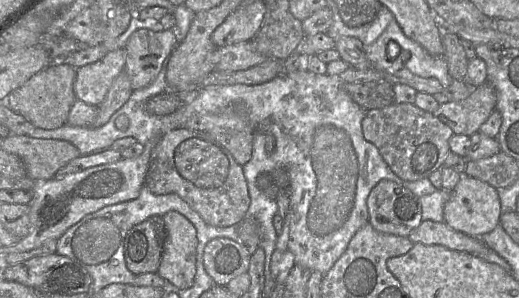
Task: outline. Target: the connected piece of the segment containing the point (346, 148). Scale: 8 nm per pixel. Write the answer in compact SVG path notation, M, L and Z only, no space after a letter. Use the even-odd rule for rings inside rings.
M393 18L390 21L388 26L384 30L384 32L372 44L370 44L368 46L364 46L364 49L365 49L367 59L370 62L371 67L369 69L359 70L359 69L356 69L352 66L349 66L349 68L347 70L345 70L343 73L337 74L337 75L328 75L327 73L326 74L315 74L309 70L307 70L307 71L291 71L291 72L283 71L282 74L278 75L274 79L272 79L268 82L262 83L262 84L258 84L258 85L204 84L200 87L200 89L197 91L197 93L192 95L189 99L185 100L184 103L179 108L177 108L174 112L167 114L167 115L149 114L144 109L145 102L147 100L149 100L150 98L168 90L168 85L167 85L167 81L166 81L166 72L167 72L167 63L168 63L168 59L167 59L167 60L165 60L161 71L158 73L156 78L153 80L153 82L142 89L138 89L138 90L133 91L129 100L119 110L117 110L111 116L109 121L106 124L104 124L103 126L98 127L98 128L94 128L92 126L71 126L68 124L64 124L64 125L62 125L58 128L55 128L55 129L44 129L44 128L40 128L40 127L35 126L33 131L27 133L27 136L33 137L33 138L66 140L77 147L80 155L89 155L95 149L110 148L115 140L120 139L120 138L124 138L124 137L134 137L138 142L140 142L144 145L144 144L150 142L151 140L157 140L157 139L161 138L163 135L165 135L166 133L168 133L171 130L183 127L183 125L187 121L187 119L190 118L191 116L193 116L194 114L219 113L220 111L223 111L232 102L244 102L246 107L247 107L247 116L255 126L255 132L256 132L256 129L259 128L263 132L266 132L266 131L271 132L276 138L274 155L273 155L273 158L271 160L274 163L276 163L278 165L278 167L285 167L289 173L289 186L286 189L282 189L282 190L288 190L288 194L289 194L290 200L291 200L291 220L290 220L290 233L289 233L288 249L289 249L289 251L291 251L293 253L296 264L303 266L303 267L306 267L312 271L319 271L320 273L325 274L333 266L333 264L337 261L337 259L342 255L342 253L345 251L349 241L354 236L354 234L364 224L368 223L369 213L368 213L368 207L367 207L367 197L368 197L371 189L380 180L388 179L388 180L396 182L397 184L402 184L406 188L411 190L413 193L418 195L420 198L421 207L422 207L422 220L432 220L435 222L444 221L443 208L444 208L445 203L448 201L448 199L450 197L450 191L449 190L445 190L442 188L440 188L440 189L435 188L434 185L430 182L430 180L428 178L423 178L423 179L414 180L414 181L405 181L405 180L402 180L400 177L398 177L390 169L390 167L387 165L387 163L384 161L383 157L381 156L378 148L373 143L367 141L363 136L362 120L365 117L367 111L365 109L363 109L361 106L359 106L356 102L354 102L350 98L350 96L346 93L346 91L344 90L344 85L347 83L370 82L370 81L378 82L378 81L383 80L384 75L393 74L393 73L395 73L401 69L407 69L411 73L413 73L414 75L421 77L421 78L434 78L434 79L439 81L443 90L446 90L450 86L450 84L452 83L453 80L452 80L451 76L449 75L447 61L446 61L445 57L435 57L435 56L431 55L420 44L418 44L414 40L408 38L404 34L403 30L401 29L400 25L398 24L398 22L396 21L395 18ZM390 42L396 42L401 47L401 52L399 53L399 55L395 59L390 59L388 57L388 54L387 54L387 48L388 48L388 45ZM120 115L126 115L129 118L129 125L124 130L118 129L116 126L116 119Z

